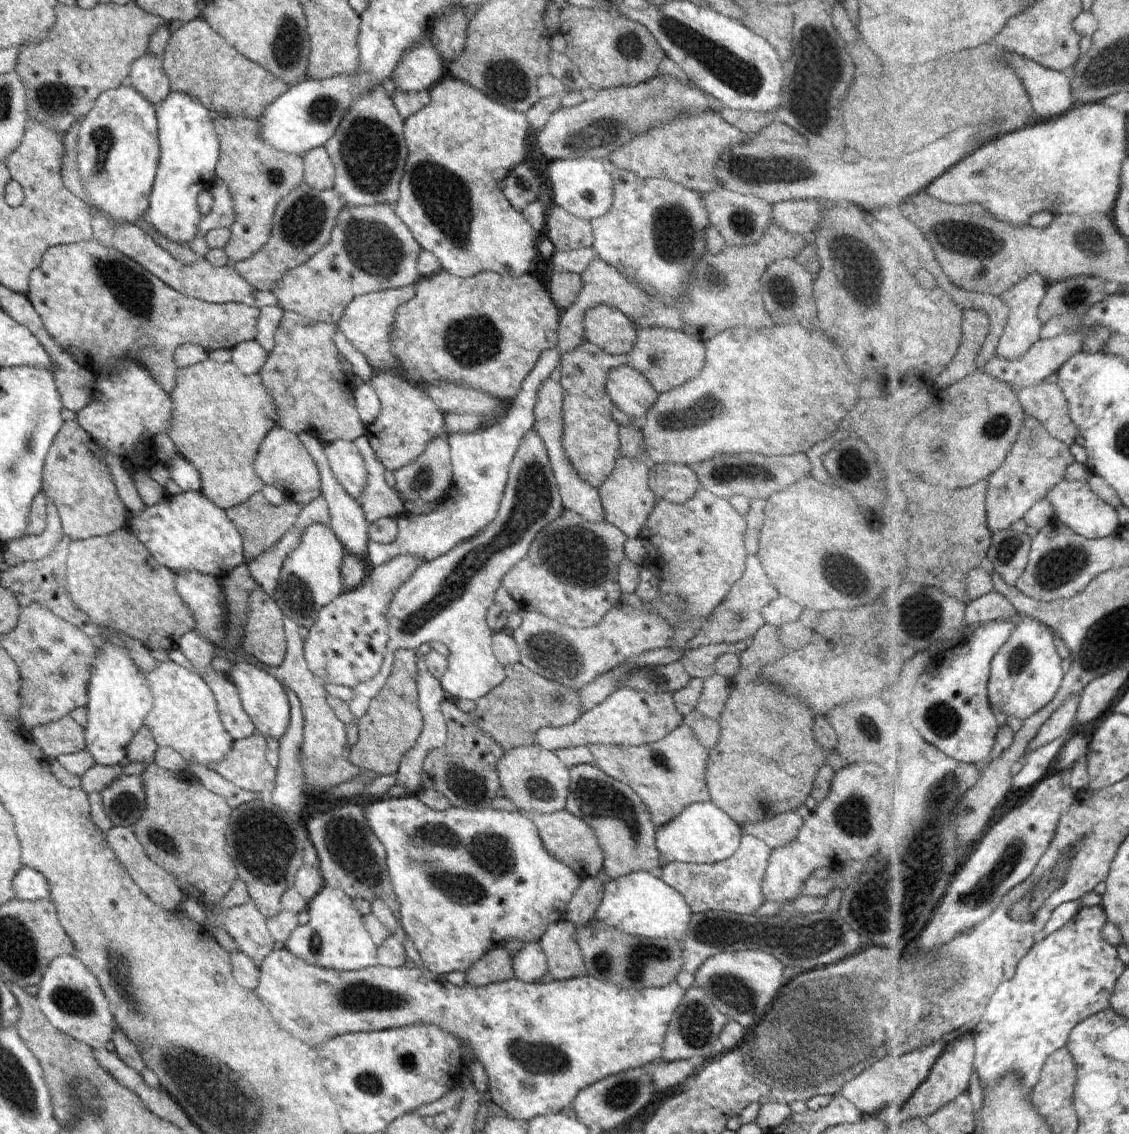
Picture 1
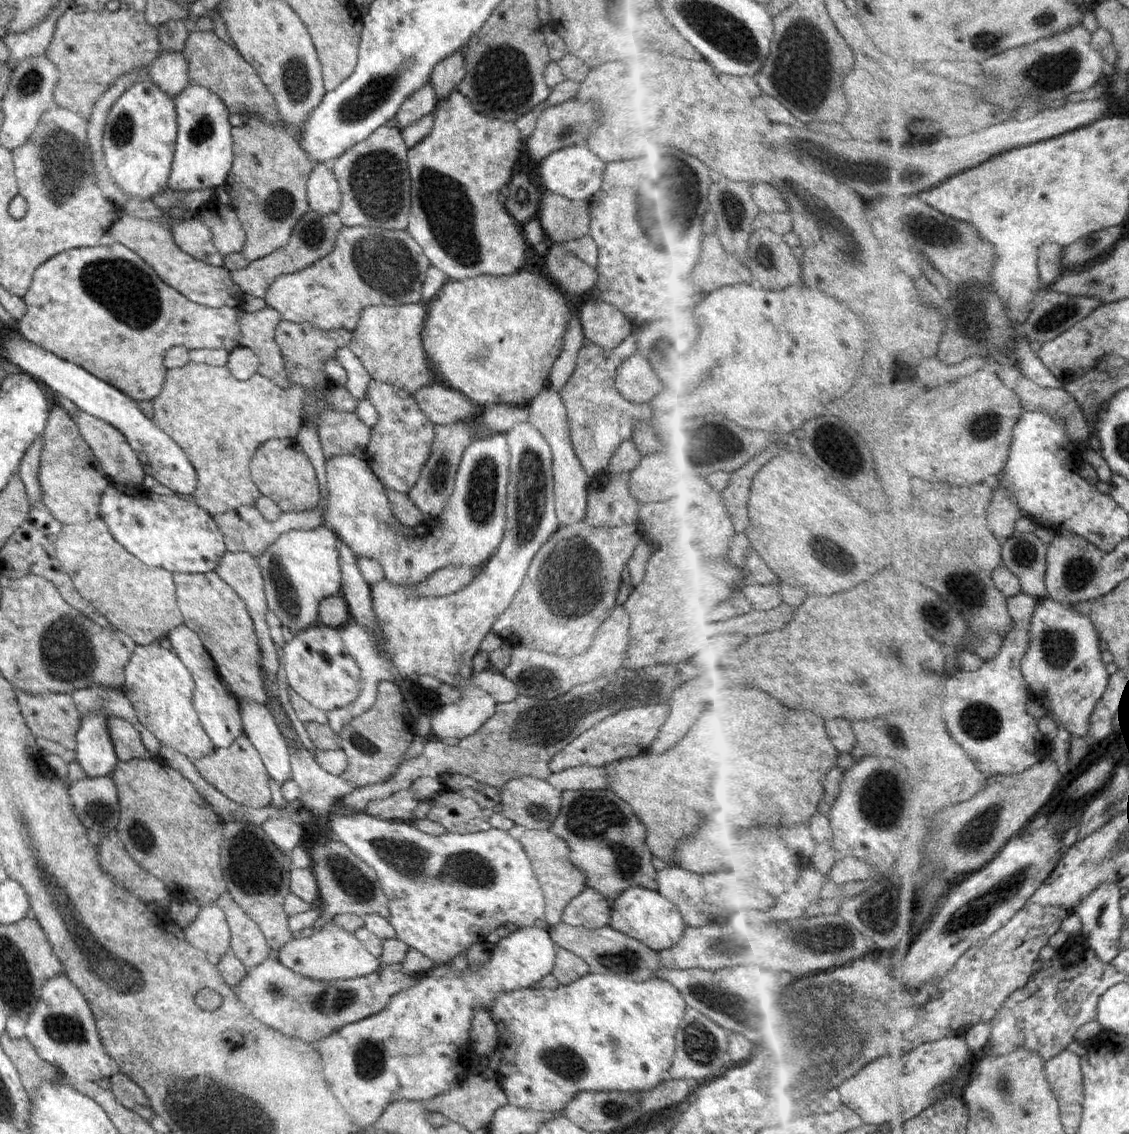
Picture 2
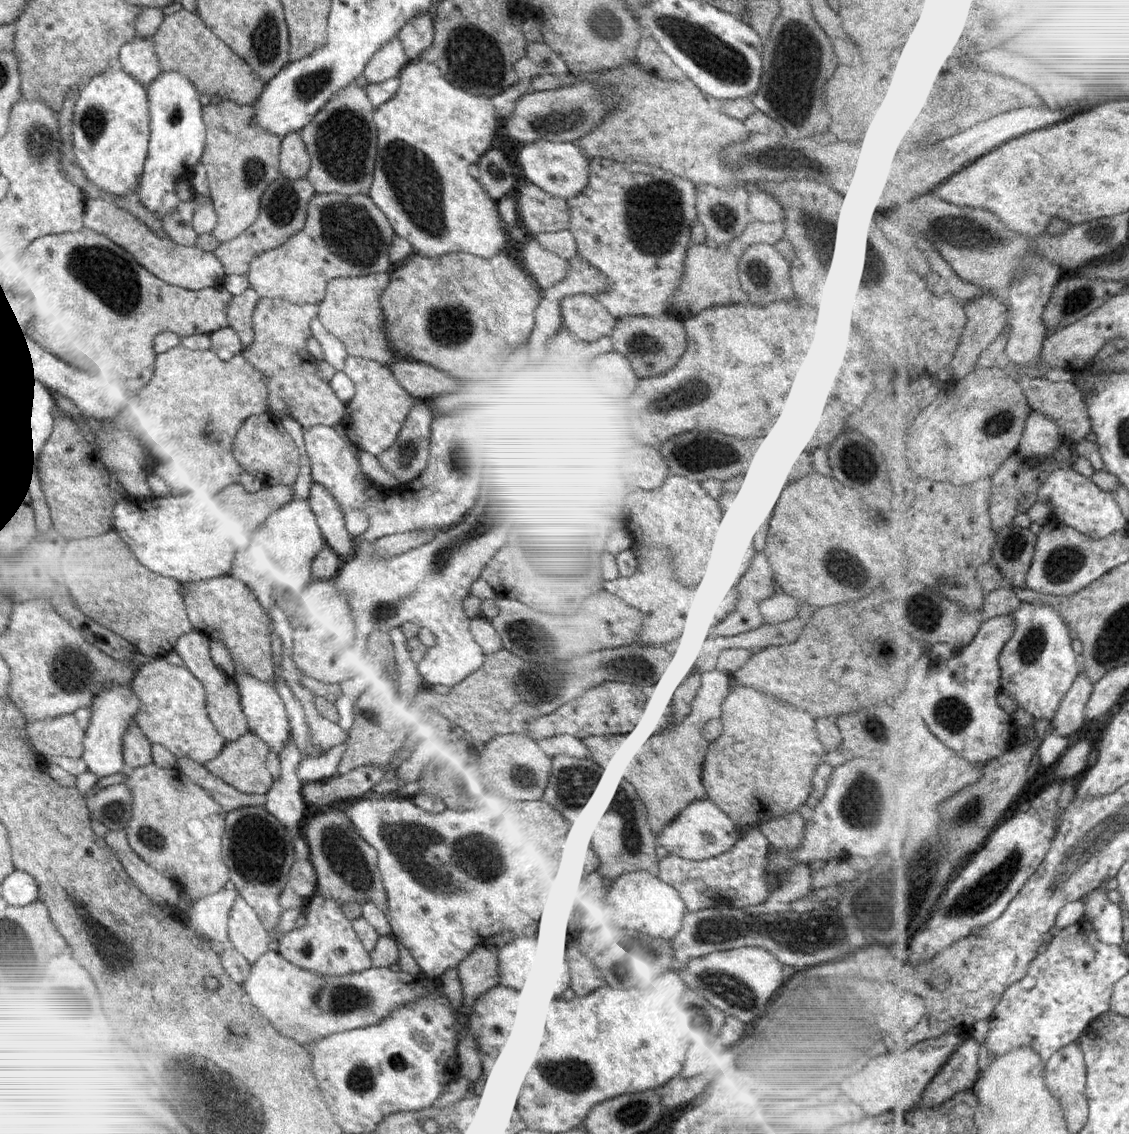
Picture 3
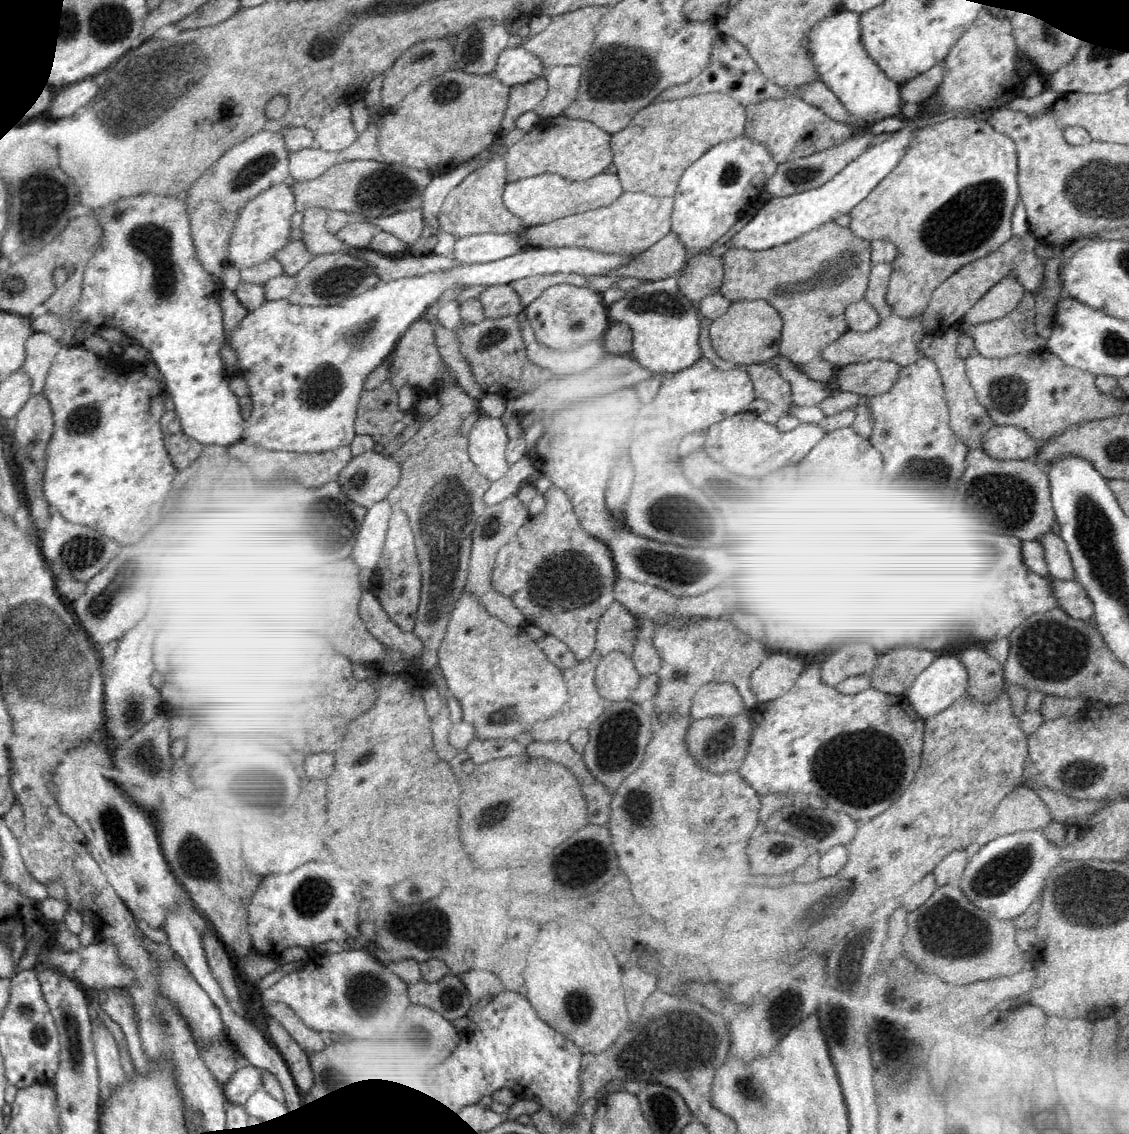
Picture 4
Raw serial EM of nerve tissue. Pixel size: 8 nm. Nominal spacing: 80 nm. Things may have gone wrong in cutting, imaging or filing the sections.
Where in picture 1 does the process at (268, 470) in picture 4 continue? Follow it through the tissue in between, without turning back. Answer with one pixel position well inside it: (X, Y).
(568, 840)

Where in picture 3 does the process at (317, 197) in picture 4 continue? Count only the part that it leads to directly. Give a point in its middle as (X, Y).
(260, 853)

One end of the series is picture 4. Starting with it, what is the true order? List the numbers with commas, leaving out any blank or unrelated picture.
4, 2, 3, 1

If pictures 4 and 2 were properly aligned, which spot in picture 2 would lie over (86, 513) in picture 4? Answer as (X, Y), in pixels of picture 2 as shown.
(660, 1048)

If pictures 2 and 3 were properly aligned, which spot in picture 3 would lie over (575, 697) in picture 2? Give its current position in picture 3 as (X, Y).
(566, 662)

